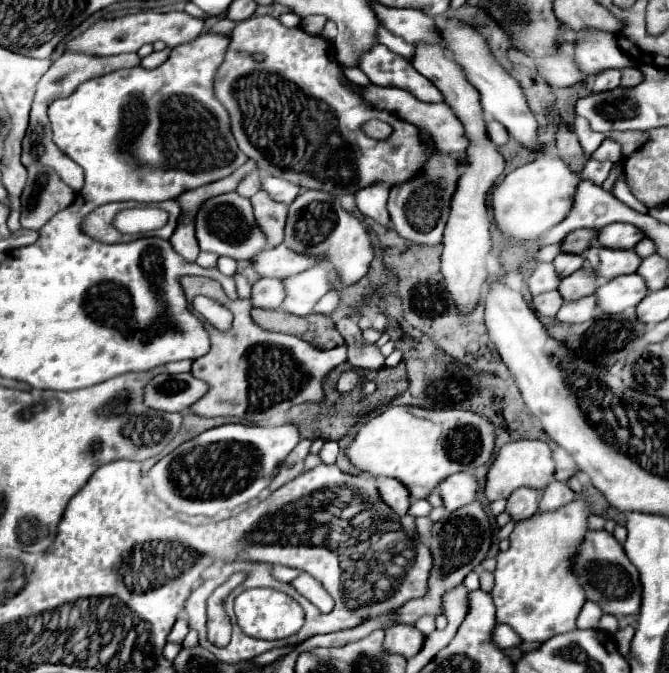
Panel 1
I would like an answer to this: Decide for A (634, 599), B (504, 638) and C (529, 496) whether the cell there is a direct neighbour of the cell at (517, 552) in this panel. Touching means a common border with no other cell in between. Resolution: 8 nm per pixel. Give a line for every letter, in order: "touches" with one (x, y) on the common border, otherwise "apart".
A: touches (576, 572)
B: touches (513, 629)
C: touches (528, 518)

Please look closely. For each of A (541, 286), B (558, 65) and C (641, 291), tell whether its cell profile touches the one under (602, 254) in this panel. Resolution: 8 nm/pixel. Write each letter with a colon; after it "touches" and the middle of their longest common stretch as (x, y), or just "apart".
A: apart
B: apart
C: touches (618, 276)

